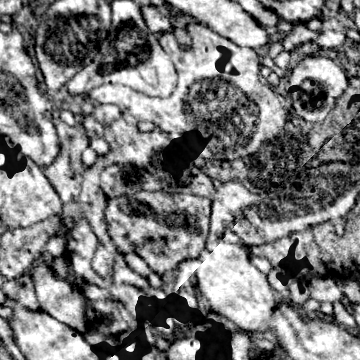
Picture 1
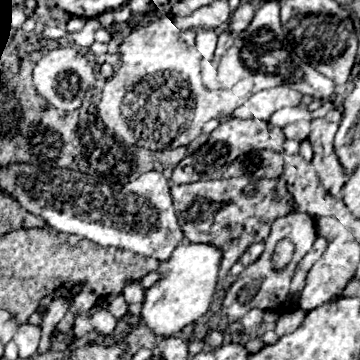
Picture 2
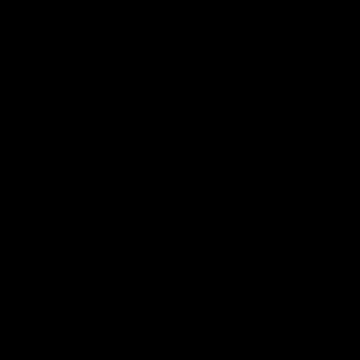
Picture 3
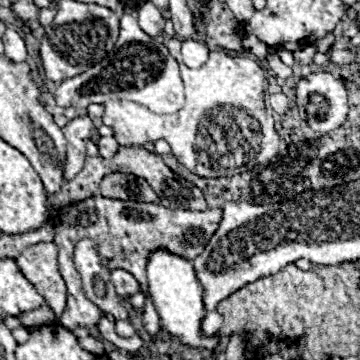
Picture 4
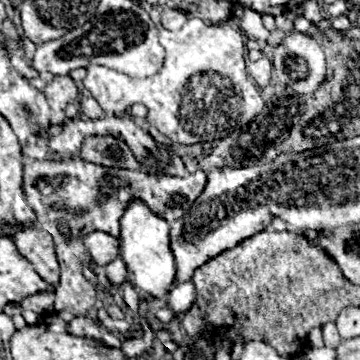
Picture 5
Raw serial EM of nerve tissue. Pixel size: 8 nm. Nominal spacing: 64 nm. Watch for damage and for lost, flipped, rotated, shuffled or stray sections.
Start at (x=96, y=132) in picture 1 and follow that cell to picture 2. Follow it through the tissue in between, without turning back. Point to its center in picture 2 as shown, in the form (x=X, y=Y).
(x=299, y=130)

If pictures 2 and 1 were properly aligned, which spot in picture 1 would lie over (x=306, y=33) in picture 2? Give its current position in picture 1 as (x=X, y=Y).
(x=84, y=34)

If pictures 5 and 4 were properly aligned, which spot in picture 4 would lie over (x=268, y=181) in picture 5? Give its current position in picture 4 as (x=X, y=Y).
(x=289, y=215)

